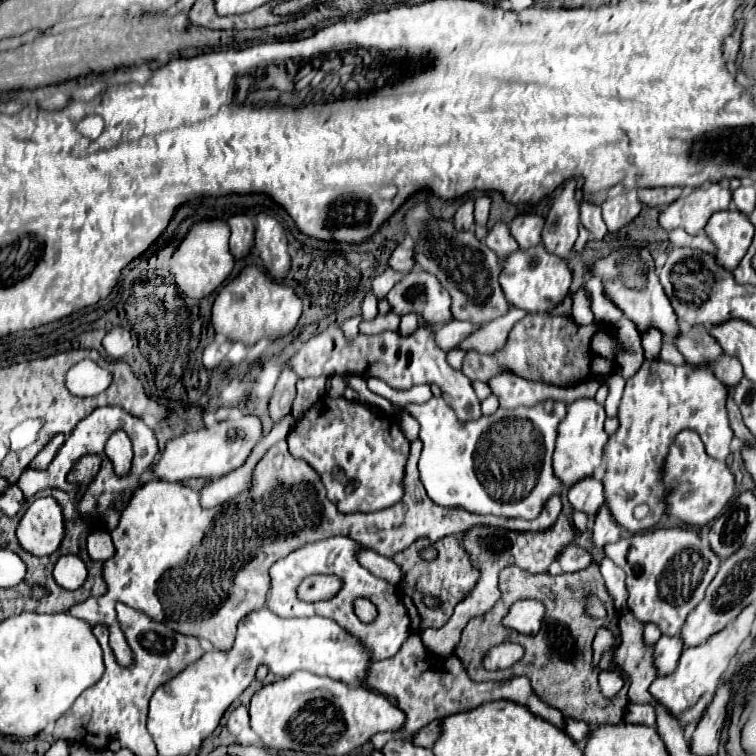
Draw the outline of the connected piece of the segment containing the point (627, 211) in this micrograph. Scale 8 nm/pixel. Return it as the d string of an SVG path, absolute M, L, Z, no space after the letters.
M624 192L622 196L614 196L602 204L604 222L610 232L618 232L622 226L632 222L640 210L642 204L638 200L628 200L628 192Z

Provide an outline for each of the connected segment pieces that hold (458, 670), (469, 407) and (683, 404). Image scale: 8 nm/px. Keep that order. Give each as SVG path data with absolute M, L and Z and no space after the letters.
M412 634L406 644L402 646L402 650L388 658L388 660L380 660L374 662L372 672L368 674L368 688L392 696L398 700L398 706L402 712L406 712L406 724L400 732L386 732L386 734L376 734L372 738L376 750L382 750L382 746L392 740L392 738L404 738L408 740L408 736L416 734L420 728L424 728L426 724L430 724L436 718L444 718L450 714L458 714L464 710L472 710L480 704L486 702L494 702L494 700L512 700L518 704L528 706L528 710L544 720L550 720L556 728L564 730L566 722L560 710L552 708L550 704L544 704L530 686L528 678L512 678L506 682L472 682L466 674L466 668L460 664L460 660L456 656L450 658L434 658L430 656L430 652L426 650L426 646L422 644L418 634Z
M330 324L320 334L314 334L300 352L290 360L294 372L300 378L306 376L340 376L340 374L356 374L362 378L380 378L388 386L396 390L408 390L422 382L440 384L444 400L454 408L460 420L474 420L480 412L480 400L472 388L472 382L464 376L464 372L454 370L446 362L446 350L442 350L432 340L432 326L418 326L418 330L410 336L402 336L398 330L382 330L378 334L362 334L358 332L352 340L348 340L338 324Z
M644 360L642 368L626 380L624 396L618 410L620 428L614 436L610 436L606 452L604 452L604 496L608 500L608 508L614 516L614 520L628 532L644 532L660 522L664 516L664 496L666 488L660 484L662 464L668 454L670 444L674 442L676 434L682 430L694 430L700 434L708 456L726 460L730 454L730 442L734 438L734 432L728 424L728 412L726 412L726 386L714 376L714 372L708 368L708 364L682 364L674 366L662 360Z

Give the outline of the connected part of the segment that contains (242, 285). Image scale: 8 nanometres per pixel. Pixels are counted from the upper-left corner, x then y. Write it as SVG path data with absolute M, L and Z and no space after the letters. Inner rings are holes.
M248 264L218 292L212 306L212 326L216 332L224 332L228 340L240 340L252 346L264 336L288 334L296 326L300 314L302 304L292 288L272 280L264 270L258 270L256 264Z

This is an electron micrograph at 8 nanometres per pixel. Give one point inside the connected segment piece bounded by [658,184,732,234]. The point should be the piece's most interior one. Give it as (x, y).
(691, 212)

